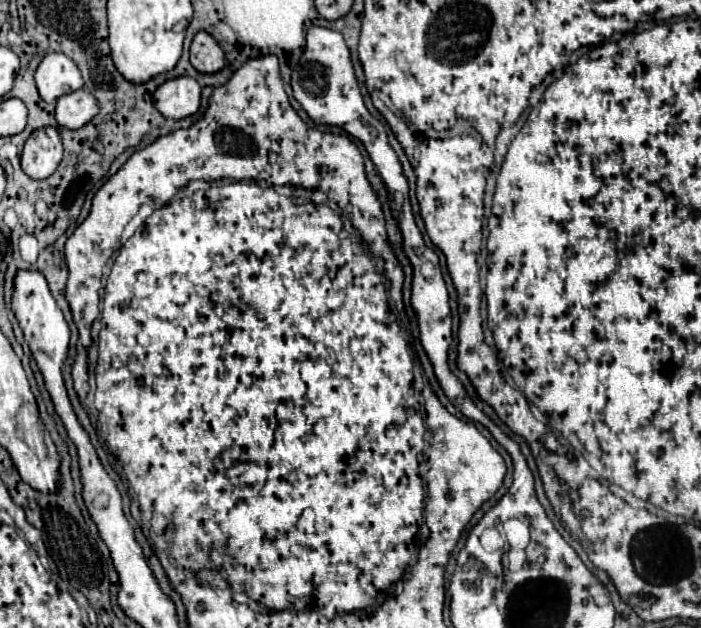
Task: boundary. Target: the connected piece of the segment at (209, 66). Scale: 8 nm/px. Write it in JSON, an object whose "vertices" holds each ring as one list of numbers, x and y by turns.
{"vertices":[[198,33,190,45,190,63,204,75,218,73,224,67,224,51,208,33]]}

